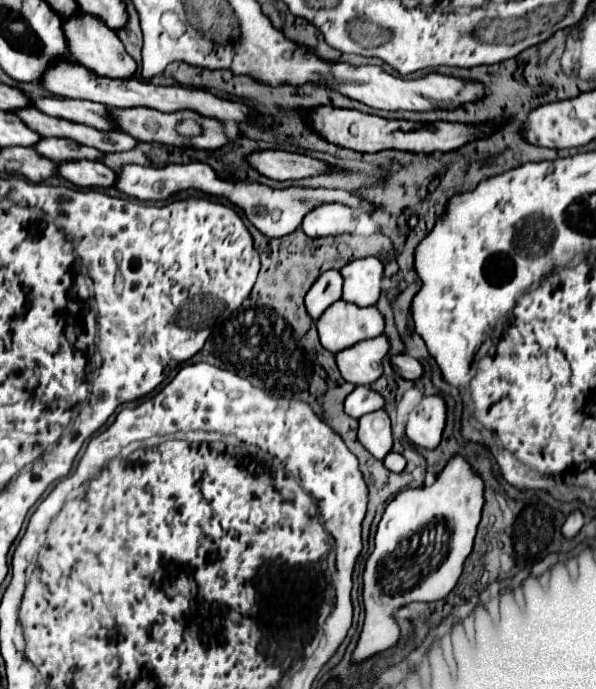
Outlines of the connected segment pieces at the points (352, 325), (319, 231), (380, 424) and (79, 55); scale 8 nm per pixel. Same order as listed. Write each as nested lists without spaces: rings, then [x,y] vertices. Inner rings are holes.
[[[340,299],[322,313],[316,327],[324,349],[338,353],[358,341],[382,335],[384,319],[376,307],[358,307]]]
[[[324,203],[304,215],[300,229],[308,237],[316,239],[316,237],[328,237],[328,235],[354,233],[356,223],[358,223],[358,215],[354,213],[354,209],[348,209],[348,205]]]
[[[374,411],[360,419],[358,441],[376,457],[384,459],[392,449],[392,429],[386,411]]]
[[[82,13],[80,17],[72,17],[72,21],[62,21],[62,29],[64,29],[64,37],[68,37],[68,51],[72,53],[72,57],[76,57],[78,63],[86,65],[96,75],[102,75],[102,77],[132,77],[132,75],[136,75],[136,63],[124,51],[122,41],[98,17],[92,17],[90,13]]]

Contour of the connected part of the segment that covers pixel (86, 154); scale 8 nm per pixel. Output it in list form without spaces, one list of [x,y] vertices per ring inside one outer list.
[[[44,137],[40,139],[40,145],[34,145],[34,149],[42,155],[48,157],[50,161],[76,161],[76,159],[92,159],[98,161],[102,157],[102,153],[98,149],[80,145],[76,141],[68,141],[68,139],[56,139],[56,137]]]

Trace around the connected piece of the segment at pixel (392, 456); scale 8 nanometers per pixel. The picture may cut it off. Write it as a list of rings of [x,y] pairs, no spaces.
[[[394,451],[388,453],[388,457],[384,459],[384,467],[392,473],[400,473],[404,469],[404,465],[406,465],[406,459],[400,453],[394,453]]]

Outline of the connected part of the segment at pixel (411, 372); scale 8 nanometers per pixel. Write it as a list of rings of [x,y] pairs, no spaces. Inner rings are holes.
[[[400,353],[400,355],[394,355],[392,357],[392,367],[394,371],[404,377],[404,379],[418,379],[422,375],[422,365],[418,359],[406,355],[406,353]]]

